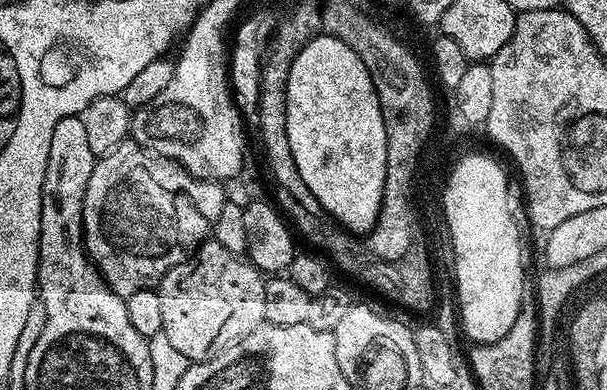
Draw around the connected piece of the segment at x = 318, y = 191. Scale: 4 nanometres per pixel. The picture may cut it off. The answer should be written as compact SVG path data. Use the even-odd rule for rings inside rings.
M317 35L296 53L286 87L286 132L291 154L321 210L356 235L367 234L375 227L384 202L385 116L371 75L342 39Z

